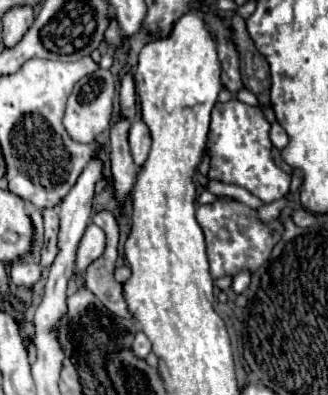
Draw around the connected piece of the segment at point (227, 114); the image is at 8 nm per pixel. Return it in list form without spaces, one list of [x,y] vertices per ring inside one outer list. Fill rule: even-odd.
[[[239,100],[215,104],[213,114],[211,114],[207,154],[211,156],[209,178],[221,180],[227,184],[237,184],[249,190],[253,196],[257,196],[265,204],[283,198],[289,190],[291,178],[283,170],[279,170],[271,160],[269,122],[265,120],[259,108],[247,106]]]

